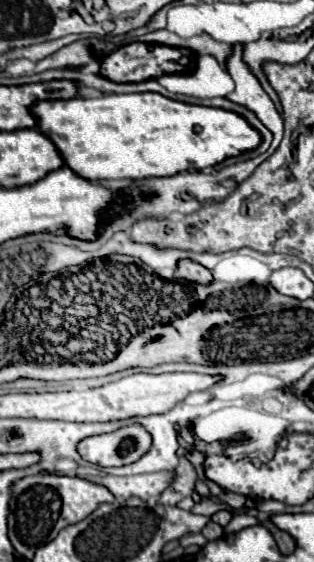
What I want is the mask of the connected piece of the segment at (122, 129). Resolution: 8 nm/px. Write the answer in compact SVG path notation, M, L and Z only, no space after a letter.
M130 93L130 95L104 95L100 99L60 99L60 103L36 103L36 115L40 115L40 131L48 135L58 151L64 155L64 163L78 175L92 181L104 179L148 179L170 177L190 169L206 169L222 163L228 157L238 157L246 151L254 151L262 143L262 135L242 115L218 107L190 105L168 99L160 93Z

